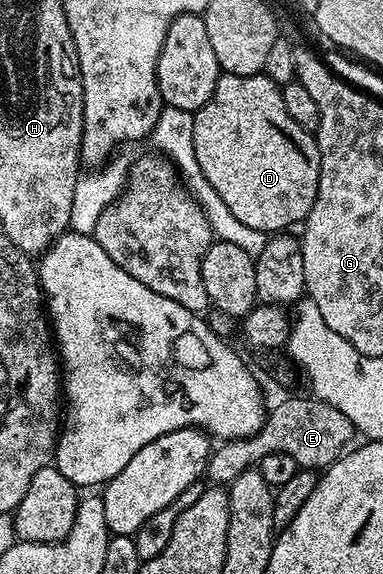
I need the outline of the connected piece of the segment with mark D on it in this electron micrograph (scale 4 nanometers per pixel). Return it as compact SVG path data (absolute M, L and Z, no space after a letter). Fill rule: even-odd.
M263 73L258 75L221 74L220 80L214 85L214 93L210 97L210 101L206 101L206 105L202 105L200 110L193 114L192 120L194 121L194 157L206 177L206 181L210 181L210 185L214 185L214 193L218 193L218 197L222 197L222 205L226 205L226 209L230 209L230 213L234 213L234 217L238 217L238 221L242 221L242 225L250 225L250 229L258 229L265 233L284 233L292 229L290 227L295 223L296 226L303 224L304 220L308 218L310 209L314 205L314 197L318 193L320 154L315 134L302 129L302 125L298 125L298 121L294 121L294 117L290 117L290 113L286 113L286 105L282 101L281 84L275 83L273 79L269 79Z

